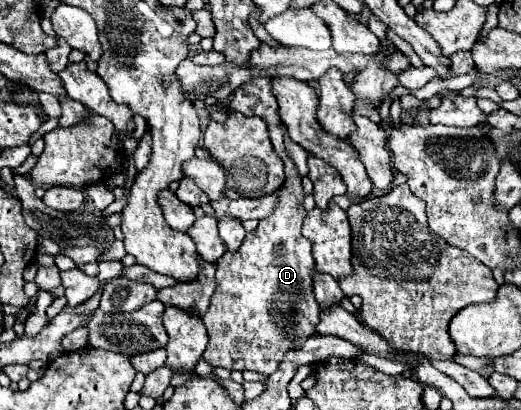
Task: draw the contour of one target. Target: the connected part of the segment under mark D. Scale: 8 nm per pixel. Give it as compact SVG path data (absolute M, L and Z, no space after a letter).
M252 77L252 81L240 85L240 89L234 91L228 107L244 115L262 117L262 121L268 125L274 151L284 161L286 183L278 195L280 199L272 215L260 219L256 231L246 233L238 253L228 251L218 261L218 285L214 289L208 313L202 317L210 335L204 359L212 367L226 367L234 371L250 369L270 375L278 369L286 351L302 347L302 343L316 333L320 313L316 299L312 297L312 243L302 235L302 223L306 217L302 205L304 191L296 165L286 155L286 129L282 127L278 115L276 97L272 95L272 77Z

